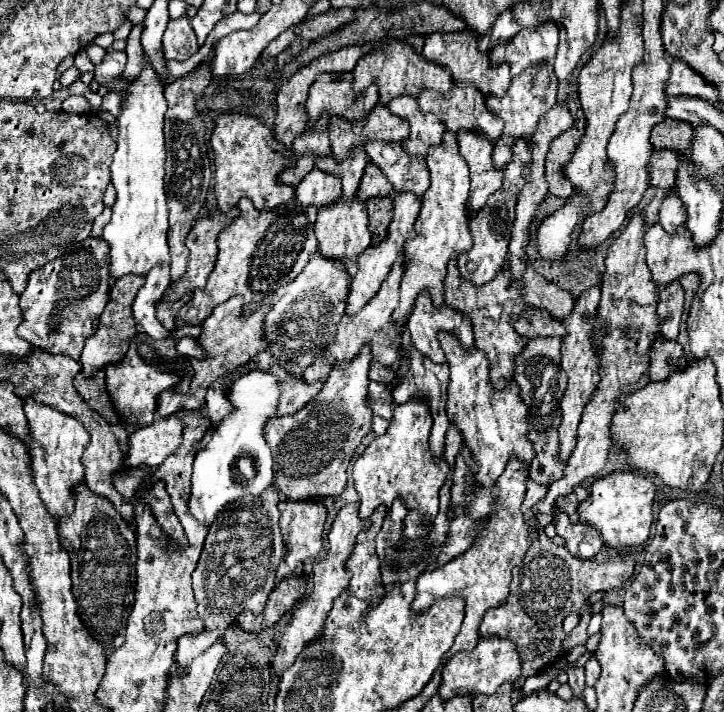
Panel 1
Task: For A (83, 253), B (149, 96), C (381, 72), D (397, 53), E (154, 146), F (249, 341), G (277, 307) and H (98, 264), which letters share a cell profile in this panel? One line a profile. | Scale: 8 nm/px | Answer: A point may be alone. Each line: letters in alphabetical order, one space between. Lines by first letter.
A H
B E
C D
F
G

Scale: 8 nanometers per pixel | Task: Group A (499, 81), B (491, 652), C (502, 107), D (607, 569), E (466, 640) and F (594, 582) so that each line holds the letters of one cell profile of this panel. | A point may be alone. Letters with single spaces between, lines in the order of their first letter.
A
B
C
D F
E

